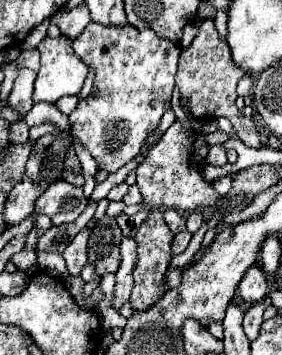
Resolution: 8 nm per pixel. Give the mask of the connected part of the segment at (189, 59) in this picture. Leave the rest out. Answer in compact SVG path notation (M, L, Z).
M204 19L192 45L186 51L182 51L182 55L180 55L176 85L180 87L180 93L190 101L192 115L198 121L206 123L214 117L226 117L226 119L230 119L238 137L242 137L242 141L248 147L260 147L260 135L258 135L254 123L250 119L246 119L240 113L240 109L234 105L236 85L244 75L246 75L244 69L236 67L236 63L232 61L228 43L218 35L218 31L214 27L214 19Z

